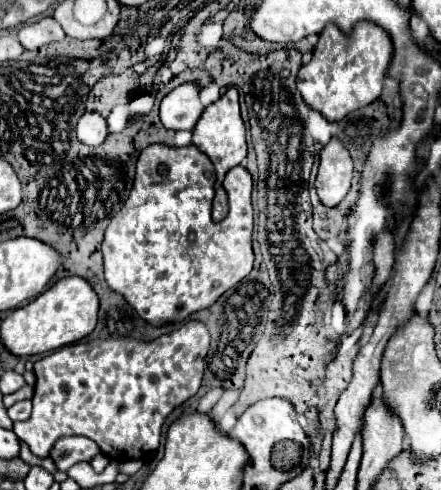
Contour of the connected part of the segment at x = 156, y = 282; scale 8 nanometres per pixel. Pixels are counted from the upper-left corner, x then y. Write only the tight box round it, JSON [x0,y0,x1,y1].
[104,144,254,324]

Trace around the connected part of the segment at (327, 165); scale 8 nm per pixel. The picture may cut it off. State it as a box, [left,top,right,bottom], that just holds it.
[316,138,352,206]

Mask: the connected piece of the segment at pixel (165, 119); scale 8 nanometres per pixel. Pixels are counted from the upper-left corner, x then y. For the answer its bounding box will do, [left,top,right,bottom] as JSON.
[160,82,204,130]

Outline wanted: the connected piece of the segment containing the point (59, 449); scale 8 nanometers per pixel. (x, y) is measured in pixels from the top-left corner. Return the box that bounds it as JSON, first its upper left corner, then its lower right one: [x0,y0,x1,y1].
[52,436,100,472]

